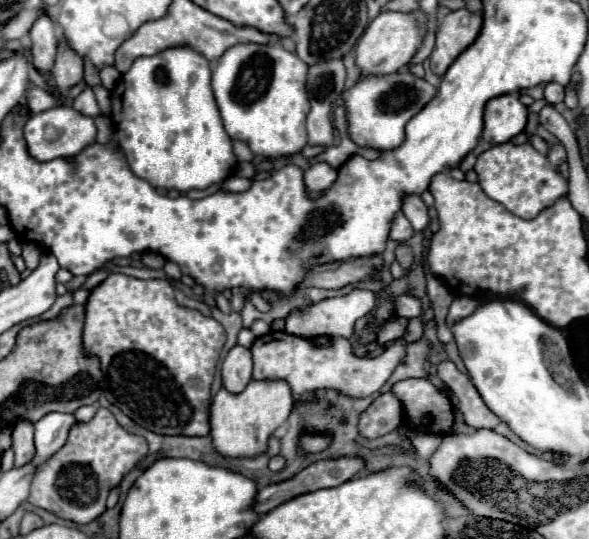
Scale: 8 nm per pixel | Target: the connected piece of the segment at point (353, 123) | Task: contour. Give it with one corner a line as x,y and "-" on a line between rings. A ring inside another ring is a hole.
400,70
384,76
362,76
352,88
344,90
344,110
346,110
346,132
350,140
362,148
374,150
394,150
398,148
406,134
404,126
412,116
416,116
436,94
436,88
424,78
414,76
410,70

